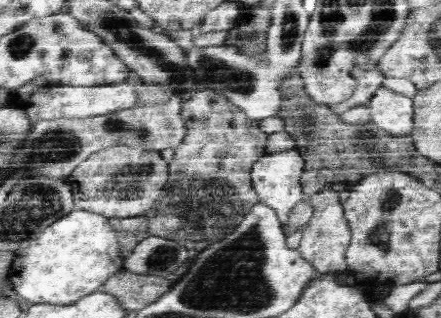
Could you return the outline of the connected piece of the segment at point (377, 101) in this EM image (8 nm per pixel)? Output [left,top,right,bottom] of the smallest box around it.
[368,88,415,137]

